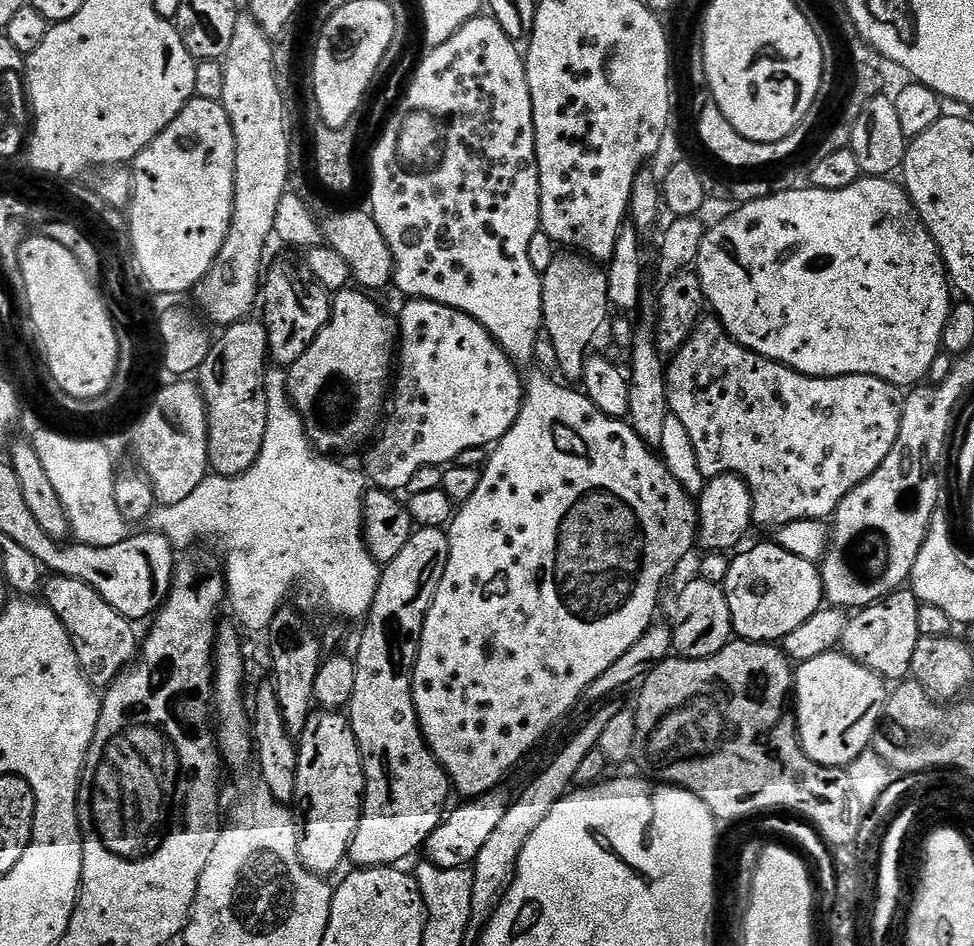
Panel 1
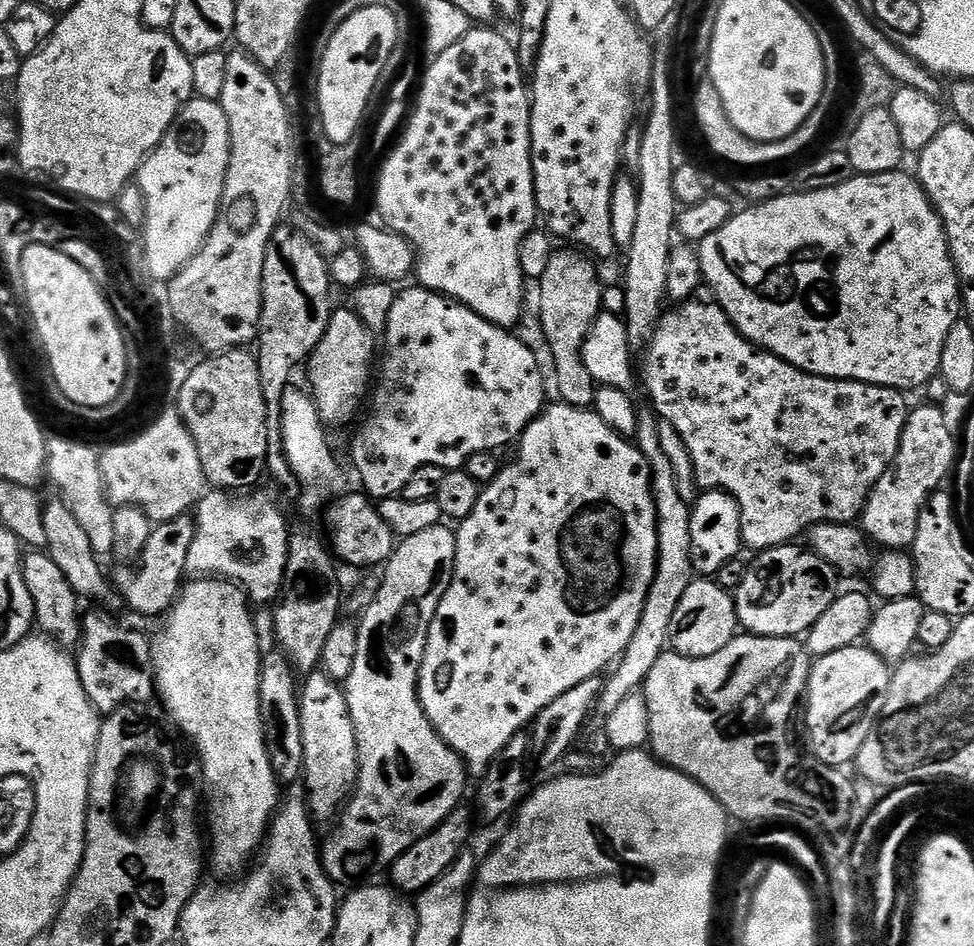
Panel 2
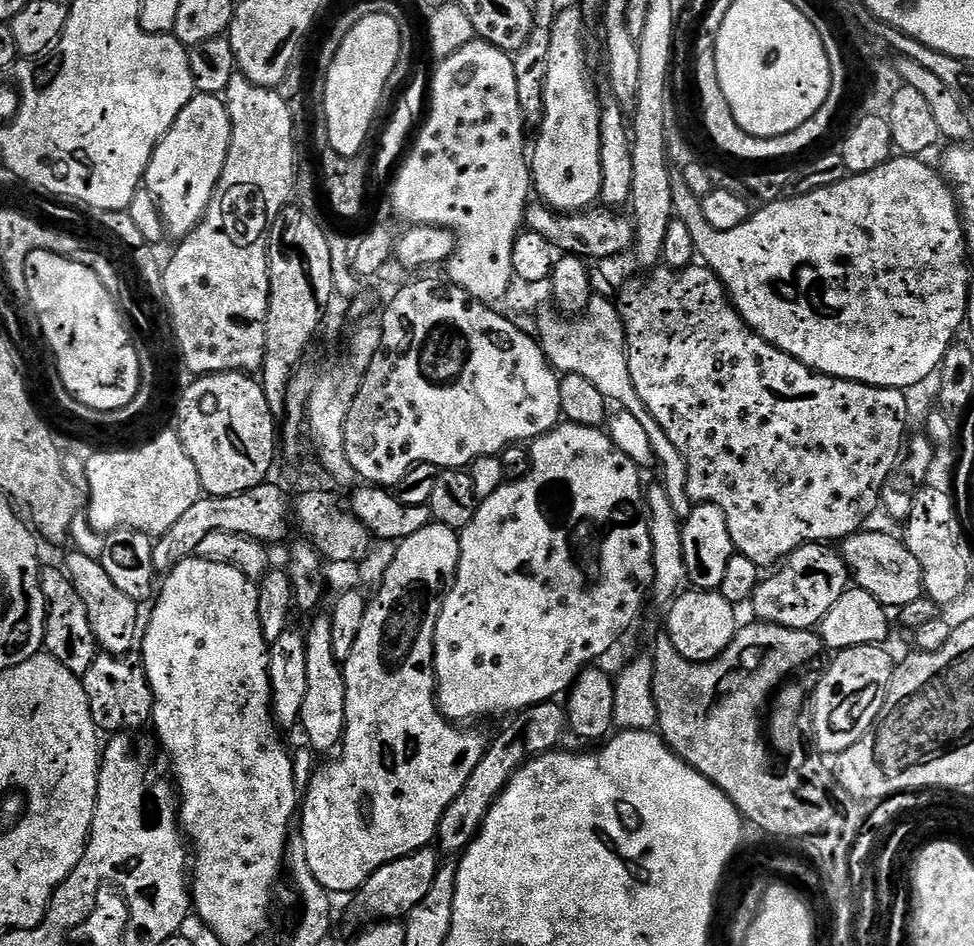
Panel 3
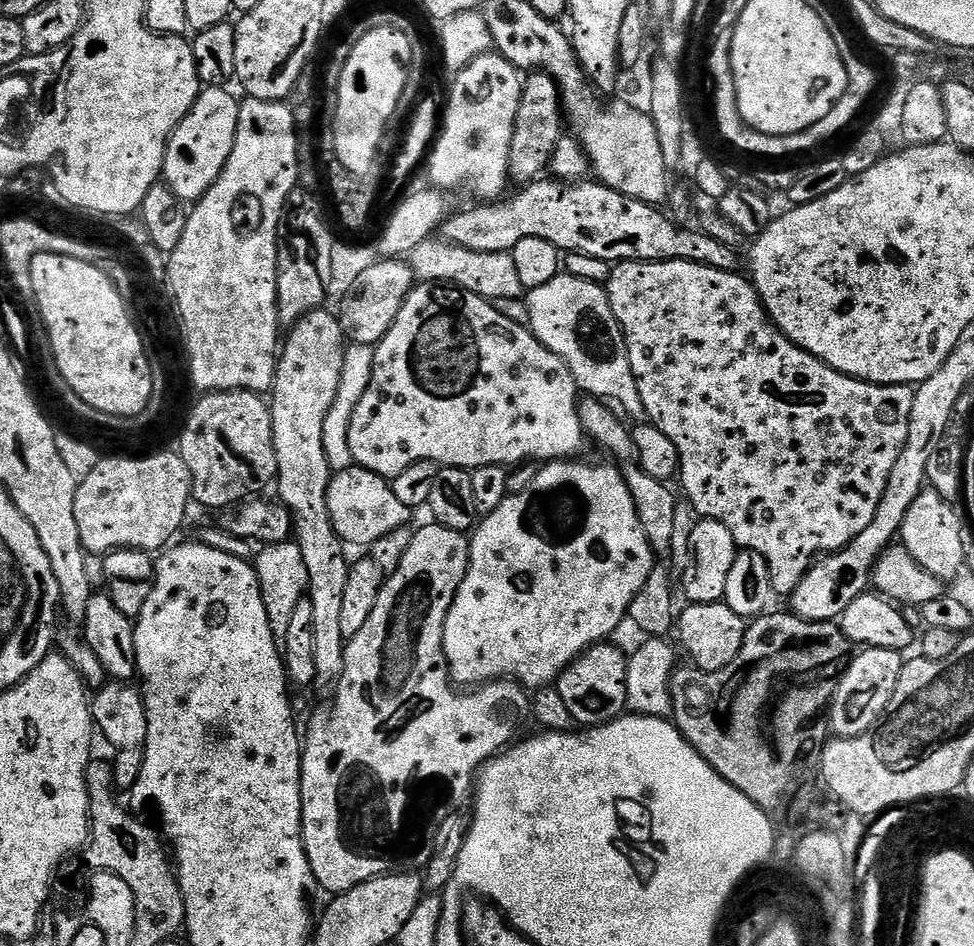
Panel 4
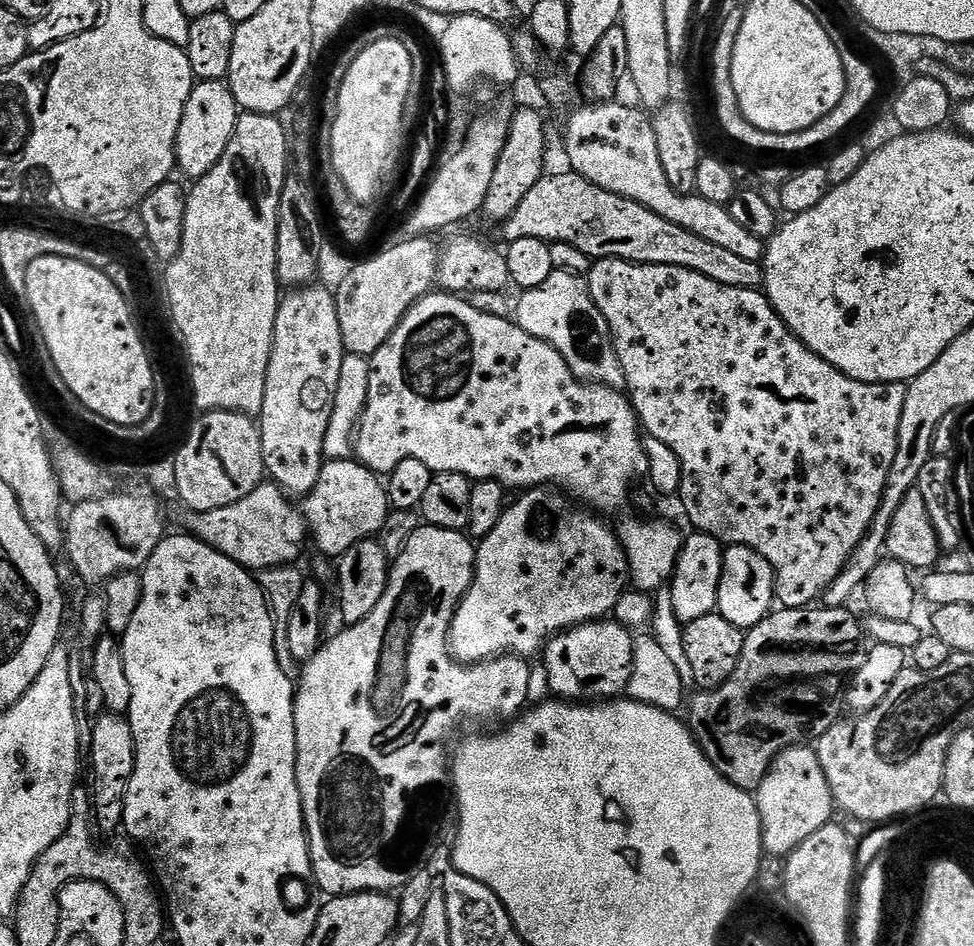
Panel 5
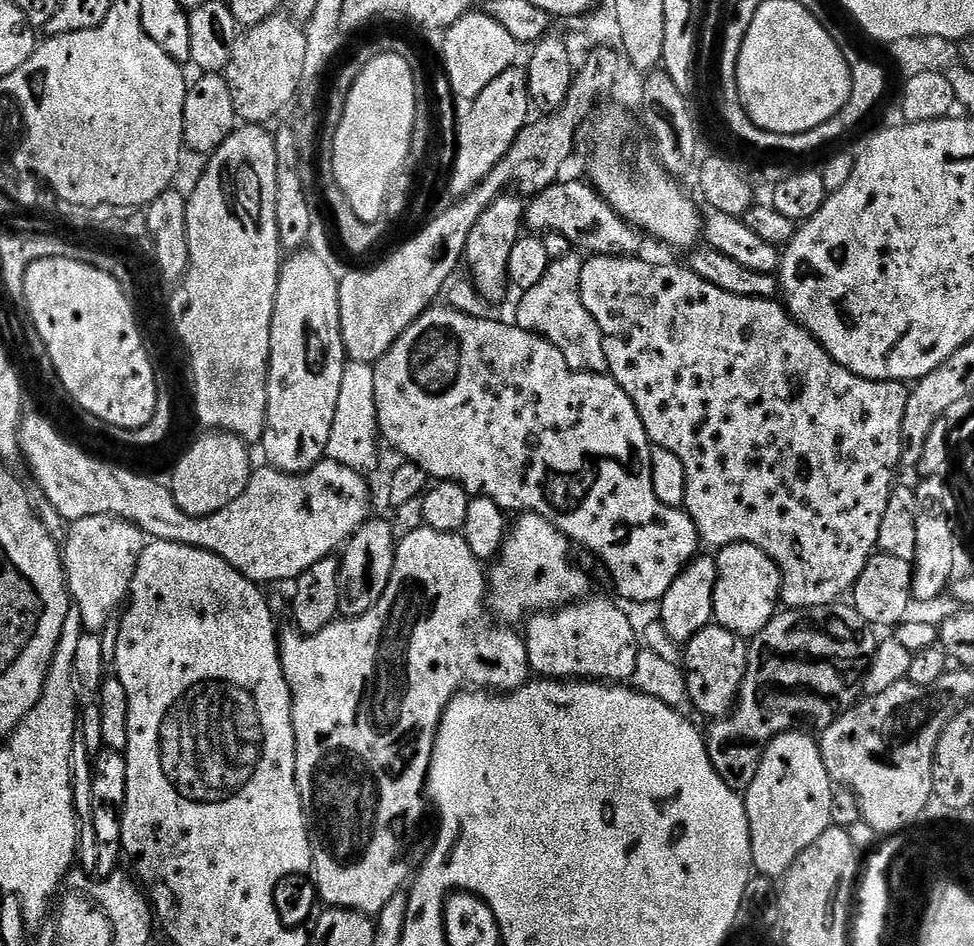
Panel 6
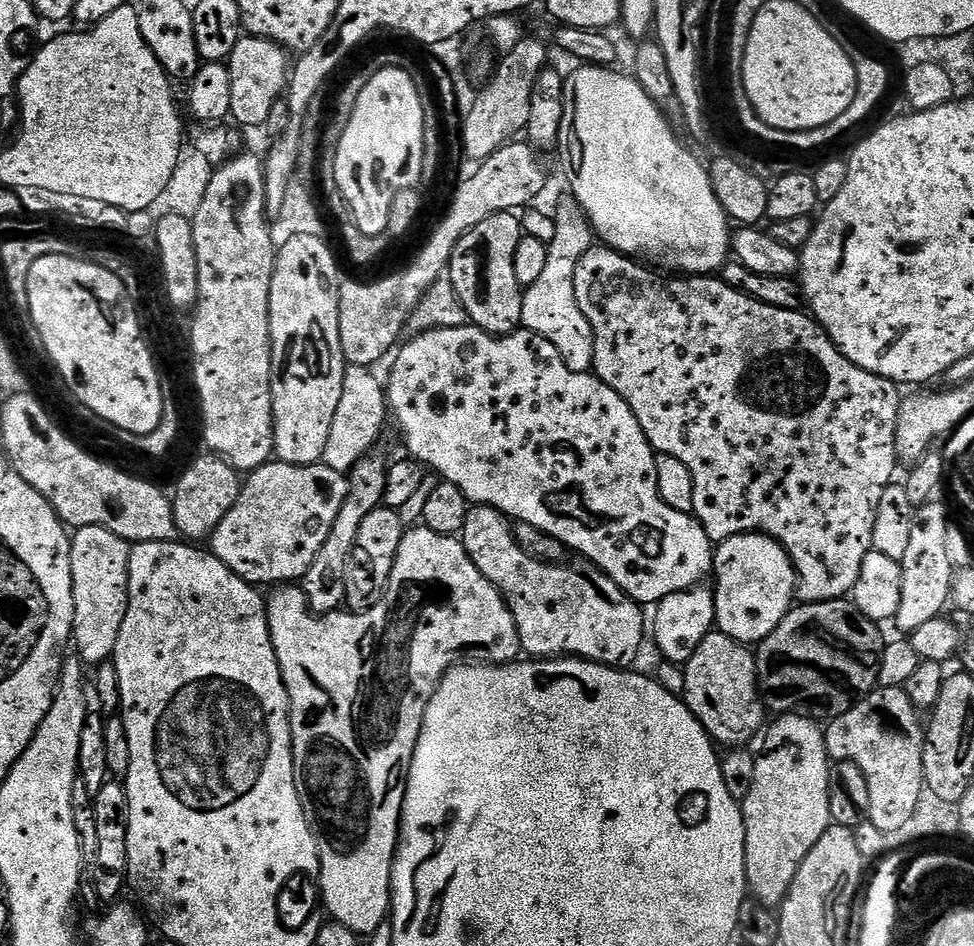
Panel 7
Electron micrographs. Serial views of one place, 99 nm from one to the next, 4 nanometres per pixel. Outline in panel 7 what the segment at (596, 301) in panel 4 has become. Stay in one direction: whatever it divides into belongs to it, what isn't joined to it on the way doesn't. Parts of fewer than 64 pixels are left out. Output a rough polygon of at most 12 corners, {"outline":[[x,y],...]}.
{"outline":[[567,171],[533,207],[554,222],[546,267],[524,289],[522,325],[592,372],[594,330],[574,270],[594,229]]}

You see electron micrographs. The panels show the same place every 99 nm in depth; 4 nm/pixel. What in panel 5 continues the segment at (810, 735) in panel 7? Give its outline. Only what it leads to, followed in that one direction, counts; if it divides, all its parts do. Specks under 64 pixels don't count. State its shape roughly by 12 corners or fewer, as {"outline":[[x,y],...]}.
{"outline":[[815,747],[783,748],[754,790],[769,856],[833,819]]}

